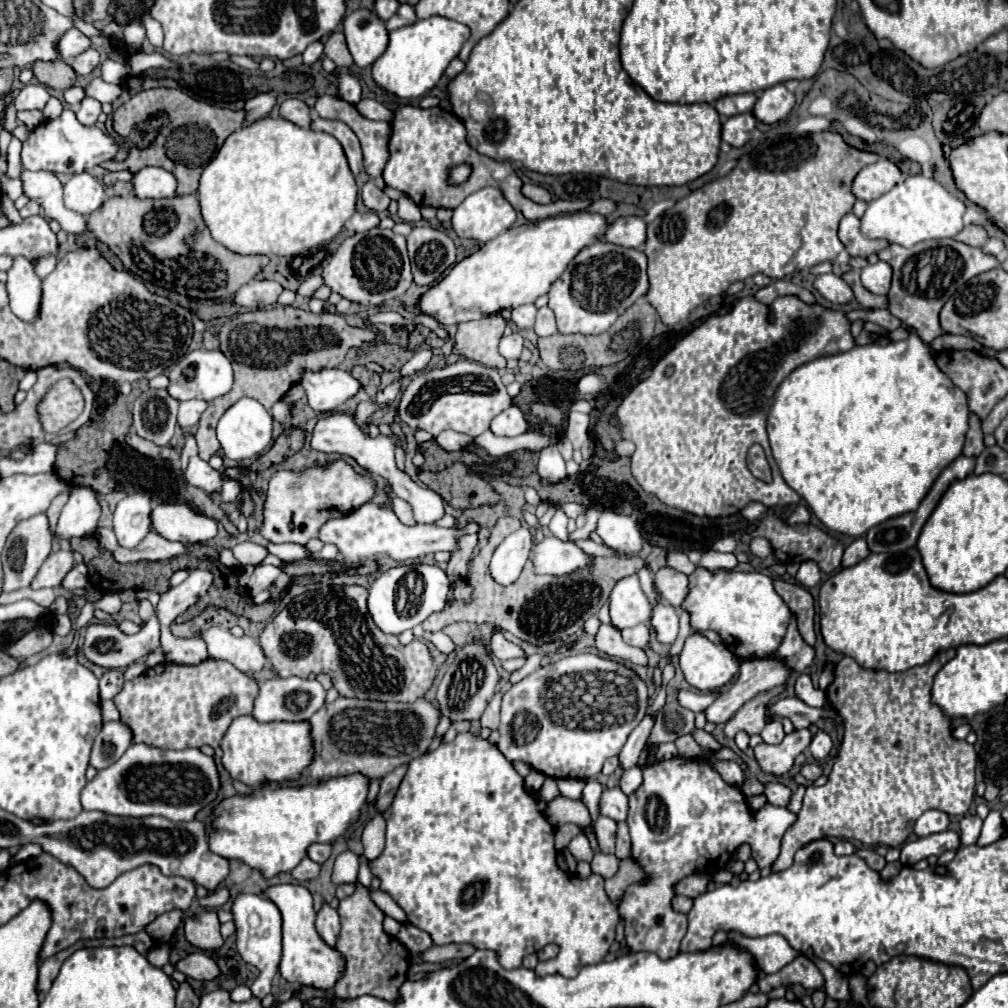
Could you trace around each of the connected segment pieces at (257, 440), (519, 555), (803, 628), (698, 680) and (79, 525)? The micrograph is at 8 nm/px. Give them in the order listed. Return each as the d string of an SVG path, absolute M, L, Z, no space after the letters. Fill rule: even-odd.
M240 398L222 414L216 426L216 434L224 456L228 456L230 460L246 460L264 452L264 448L272 442L272 416L260 402L252 398Z
M520 528L510 534L494 552L490 562L490 576L500 584L514 584L530 556L532 550L532 534L528 528Z
M780 578L774 580L774 588L782 596L782 600L790 608L790 612L796 616L798 632L804 638L804 642L808 646L814 646L814 642L816 642L816 636L814 636L814 600L812 600L810 592L804 586L790 584L790 582L780 580Z
M694 632L680 652L680 670L690 686L712 692L728 684L738 672L738 658L724 644L712 644L706 636Z
M74 486L70 490L70 498L66 506L62 508L56 526L56 536L66 540L74 536L84 536L98 528L100 514L102 508L98 502L98 492L90 486Z

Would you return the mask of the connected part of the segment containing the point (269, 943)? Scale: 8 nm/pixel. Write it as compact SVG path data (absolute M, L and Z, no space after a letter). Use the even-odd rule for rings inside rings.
M240 894L232 906L234 922L236 922L236 948L248 964L260 970L260 976L250 986L256 998L264 998L270 992L270 984L274 974L278 972L280 952L282 952L282 916L276 904L262 894Z

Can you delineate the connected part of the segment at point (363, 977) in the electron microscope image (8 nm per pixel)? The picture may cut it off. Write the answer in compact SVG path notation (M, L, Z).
M358 886L352 896L340 900L338 914L342 930L336 948L346 956L346 972L334 986L336 996L340 996L340 1000L354 1000L356 996L370 994L396 1004L396 1000L400 1000L400 984L408 978L410 960L408 950L384 932L384 912L372 902L368 888Z

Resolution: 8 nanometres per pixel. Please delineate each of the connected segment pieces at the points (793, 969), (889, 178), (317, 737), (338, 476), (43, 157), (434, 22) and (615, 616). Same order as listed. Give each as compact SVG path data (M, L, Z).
M798 954L790 964L786 964L782 970L770 976L760 976L758 988L760 992L770 992L772 988L778 988L782 984L802 984L804 988L816 990L824 986L824 976L816 968L812 960L808 960L804 954Z
M880 158L876 164L864 166L852 182L852 194L858 200L872 202L892 190L902 178L902 172L888 158Z
M340 696L332 704L324 704L310 720L316 752L314 762L308 768L312 782L348 776L352 772L360 772L368 782L380 780L400 764L406 764L428 750L438 720L438 710L424 698L418 698L414 704L400 704Z
M346 462L308 468L304 472L276 472L268 484L264 500L264 524L260 534L270 542L306 544L318 534L318 528L330 520L350 514L374 496L372 478L360 476Z
M64 110L56 120L42 122L36 130L30 132L28 140L22 144L22 164L32 170L50 170L64 174L78 174L92 166L98 166L106 160L112 160L116 154L114 140L104 134L100 128L82 126L72 110Z
M430 16L416 24L392 30L388 34L390 42L386 52L372 64L372 78L378 86L400 98L420 98L436 86L450 60L458 56L468 34L470 30L464 24L442 16Z
M626 576L616 582L616 586L610 592L610 620L616 628L628 628L650 620L650 602L644 596L638 576Z

